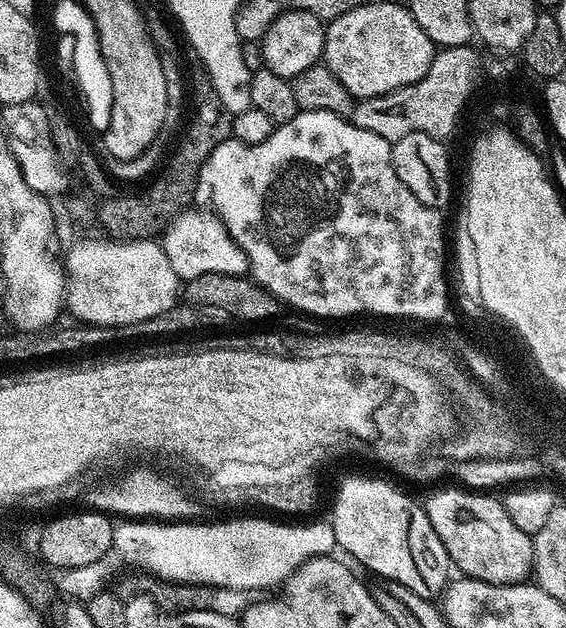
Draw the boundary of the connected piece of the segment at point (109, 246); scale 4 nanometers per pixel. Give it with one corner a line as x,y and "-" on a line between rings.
105,241
77,243
65,257
65,305
77,318
74,320
88,326
126,327
155,318
178,304
181,280
160,242

